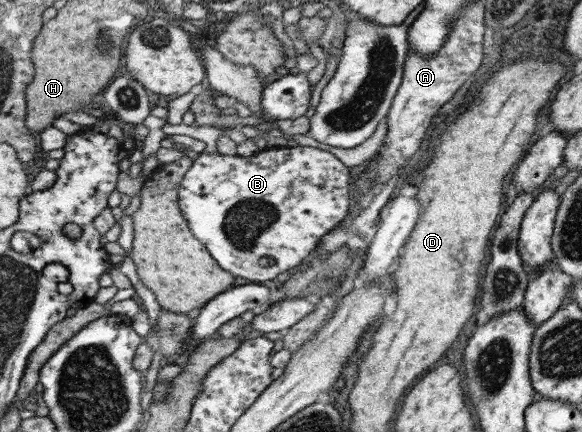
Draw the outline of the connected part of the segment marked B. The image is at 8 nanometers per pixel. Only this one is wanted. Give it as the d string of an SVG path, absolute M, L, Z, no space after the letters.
M299 146L295 148L289 147L272 147L265 148L259 153L243 158L239 156L221 155L215 152L214 149L207 148L202 153L192 160L191 166L182 176L178 188L178 206L183 219L186 221L188 229L193 233L193 236L203 244L211 258L222 267L225 272L232 274L234 277L245 278L249 282L263 282L272 280L281 272L293 268L300 264L302 260L308 258L315 244L320 242L322 236L329 230L337 226L349 212L348 201L348 168L329 152L311 148L311 146Z

